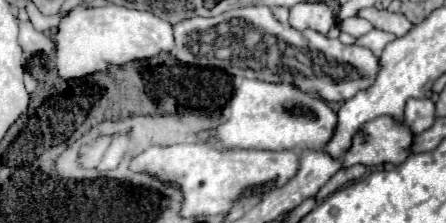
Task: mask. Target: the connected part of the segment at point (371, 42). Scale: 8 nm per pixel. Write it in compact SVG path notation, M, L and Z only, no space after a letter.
M374 28L374 30L370 30L368 34L360 36L360 38L356 40L356 44L358 44L358 46L364 46L364 48L368 48L368 50L372 50L374 56L380 56L380 52L384 50L384 46L386 46L388 42L392 42L394 38L396 38L394 34Z

